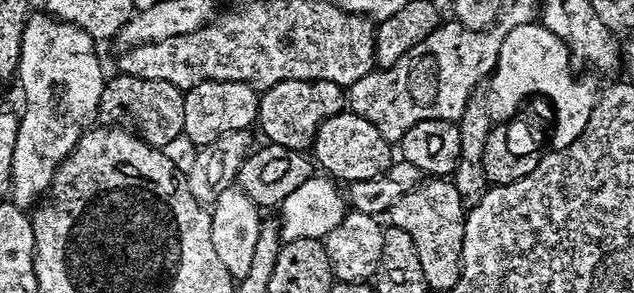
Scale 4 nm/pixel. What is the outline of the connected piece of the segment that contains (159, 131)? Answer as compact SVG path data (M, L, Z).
M120 74L114 77L114 80L106 79L105 89L99 98L97 120L102 125L126 129L140 136L152 148L159 149L164 149L165 144L171 143L176 136L182 135L185 101L182 89L162 80L131 78Z

